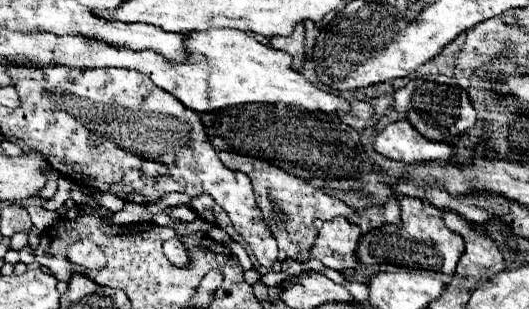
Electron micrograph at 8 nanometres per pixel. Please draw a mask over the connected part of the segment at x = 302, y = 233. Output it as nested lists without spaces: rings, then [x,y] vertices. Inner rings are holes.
[[[219,152],[219,158],[221,158],[221,162],[227,168],[241,170],[241,172],[245,170],[247,176],[251,178],[255,194],[259,198],[261,210],[269,212],[271,230],[273,230],[273,236],[279,242],[279,252],[281,252],[279,260],[283,260],[283,258],[295,258],[295,256],[303,256],[303,260],[309,258],[311,248],[313,248],[315,238],[317,238],[317,230],[313,226],[313,218],[331,220],[335,216],[349,216],[349,214],[355,212],[353,208],[349,208],[341,200],[331,198],[329,194],[325,194],[321,188],[315,188],[313,184],[309,184],[305,180],[299,180],[299,178],[283,172],[281,168],[269,164],[269,162],[249,158],[243,164],[243,154],[233,154],[233,152]],[[289,252],[293,252],[293,254],[289,254]]]

